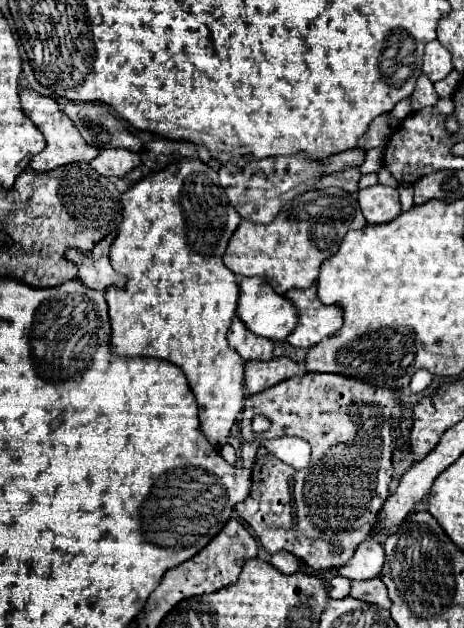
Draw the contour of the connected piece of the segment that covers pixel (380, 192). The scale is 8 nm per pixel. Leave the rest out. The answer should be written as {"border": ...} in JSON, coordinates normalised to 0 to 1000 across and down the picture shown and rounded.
{"border":[[[808,295],[795,301],[774,301],[769,320],[774,320],[774,333],[782,336],[787,352],[800,358],[838,355],[864,339],[860,307],[847,298]]]}

